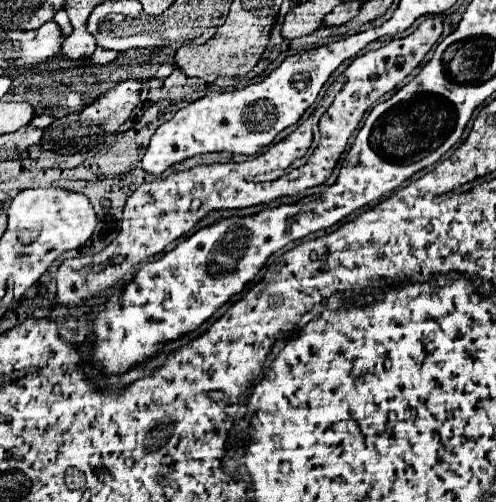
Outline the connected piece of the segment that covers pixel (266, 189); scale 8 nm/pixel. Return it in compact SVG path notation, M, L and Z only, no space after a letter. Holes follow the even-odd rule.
M427 17L409 37L395 39L377 51L367 51L365 55L355 57L343 73L343 89L337 93L329 109L319 117L319 145L309 155L307 163L299 169L291 169L291 164L305 155L300 153L307 152L311 147L312 116L287 139L269 147L267 153L251 161L197 165L189 171L179 171L171 173L169 177L157 177L153 181L141 183L125 203L119 237L97 255L83 255L63 261L55 277L59 303L67 307L77 307L83 299L111 289L119 279L137 269L143 261L161 253L169 243L191 231L195 223L205 219L211 211L245 209L263 203L269 205L281 197L289 197L291 189L309 189L315 187L317 181L327 181L327 175L333 173L341 153L347 147L351 133L357 129L365 111L371 105L375 105L385 93L399 87L399 83L425 59L425 55L437 43L441 33L441 17ZM143 245L149 253L143 253Z

